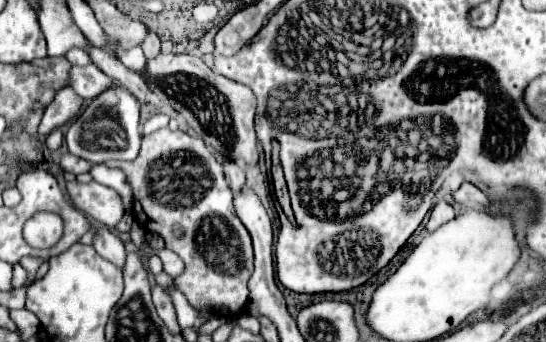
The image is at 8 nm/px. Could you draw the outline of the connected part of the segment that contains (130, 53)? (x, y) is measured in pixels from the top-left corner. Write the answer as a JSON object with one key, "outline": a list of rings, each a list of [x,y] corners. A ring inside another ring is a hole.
{"outline":[[[139,46],[127,50],[125,54],[119,54],[119,56],[121,56],[119,60],[121,60],[121,64],[123,64],[125,68],[129,68],[131,72],[137,72],[137,74],[143,76],[143,70],[145,70],[147,58],[145,58],[145,54],[143,54],[143,50],[141,50]]]}

